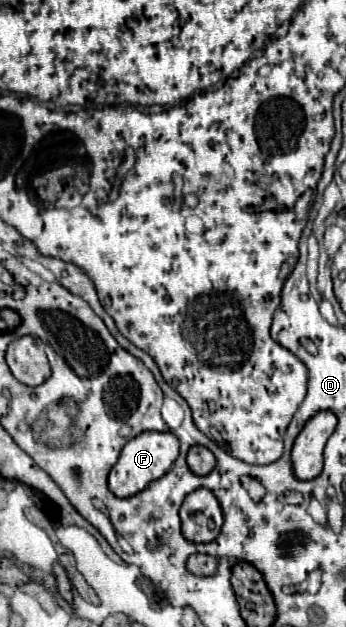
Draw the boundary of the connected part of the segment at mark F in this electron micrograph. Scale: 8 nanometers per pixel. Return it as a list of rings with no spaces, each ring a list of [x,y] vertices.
[[[144,431],[124,445],[118,463],[112,467],[112,471],[108,475],[108,489],[120,499],[128,499],[128,497],[144,491],[152,481],[160,479],[172,467],[176,457],[178,457],[178,439],[172,433]]]

